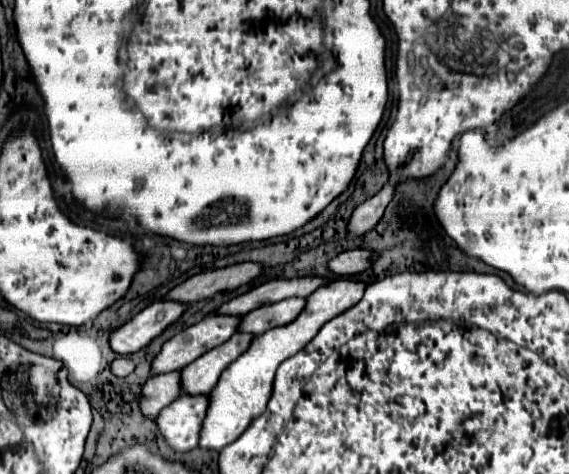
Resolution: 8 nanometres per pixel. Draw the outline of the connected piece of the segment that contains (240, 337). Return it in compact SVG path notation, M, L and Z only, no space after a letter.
M235 333L223 345L207 351L181 369L181 391L187 395L209 395L223 369L233 363L251 343L251 335Z

